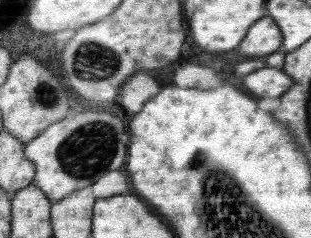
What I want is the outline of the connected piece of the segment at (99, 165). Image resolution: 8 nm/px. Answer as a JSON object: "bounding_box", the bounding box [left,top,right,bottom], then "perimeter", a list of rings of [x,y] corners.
{"bounding_box":[26,111,130,202],"perimeter":[[[84,111],[74,115],[72,119],[62,119],[48,126],[44,133],[26,144],[26,155],[36,163],[34,177],[36,186],[48,195],[48,199],[58,202],[72,192],[92,185],[100,173],[120,169],[124,165],[128,145],[130,145],[130,135],[126,135],[126,127],[116,115],[110,115],[104,111]]]}

